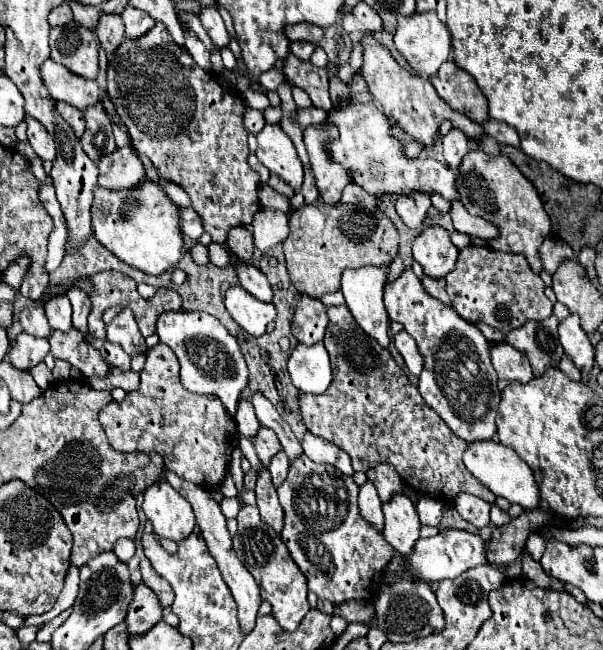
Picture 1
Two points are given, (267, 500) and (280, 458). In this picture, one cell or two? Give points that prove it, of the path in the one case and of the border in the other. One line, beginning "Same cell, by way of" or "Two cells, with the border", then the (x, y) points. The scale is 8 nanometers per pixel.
Two cells, with the border (268, 469), (271, 474), (272, 482), (274, 483), (274, 486), (277, 489)

